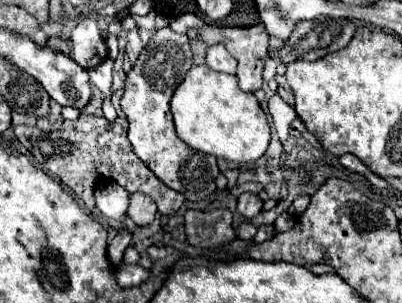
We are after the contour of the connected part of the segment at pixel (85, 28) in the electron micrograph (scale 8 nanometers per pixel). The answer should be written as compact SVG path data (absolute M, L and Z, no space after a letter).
M82 19L76 25L72 43L74 43L74 59L84 69L92 69L108 57L106 43L100 37L100 29L94 19Z

